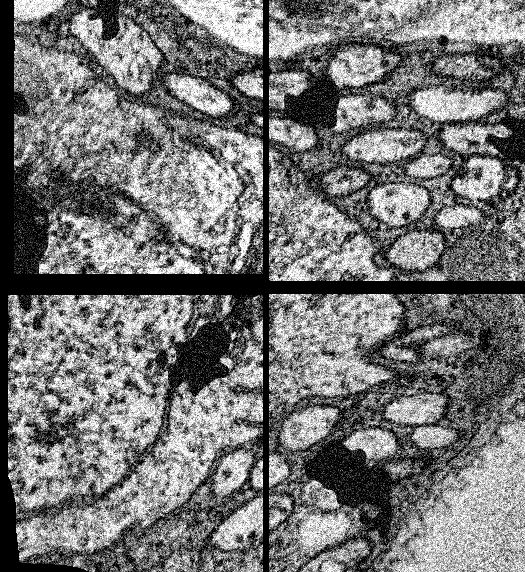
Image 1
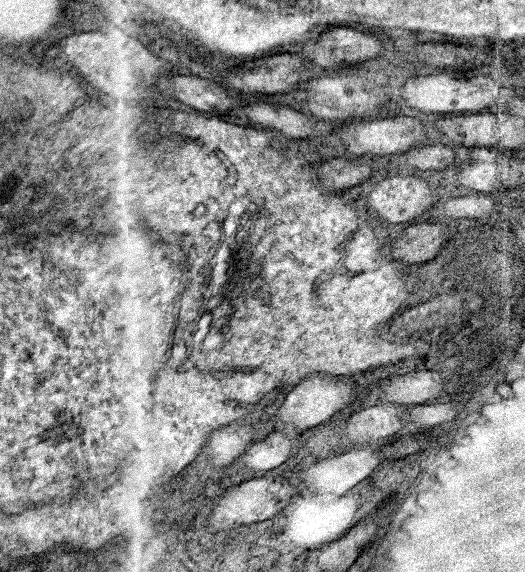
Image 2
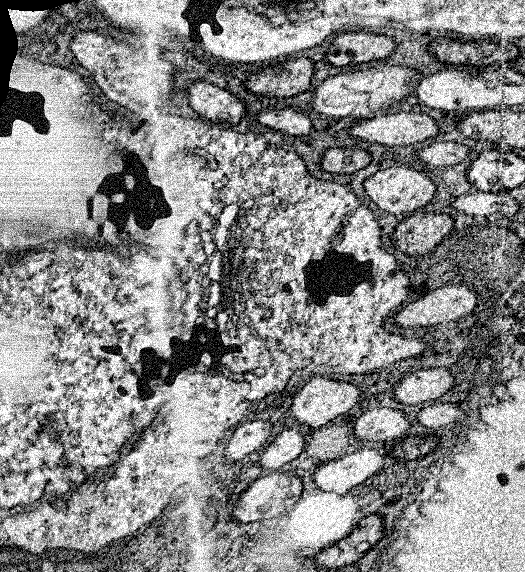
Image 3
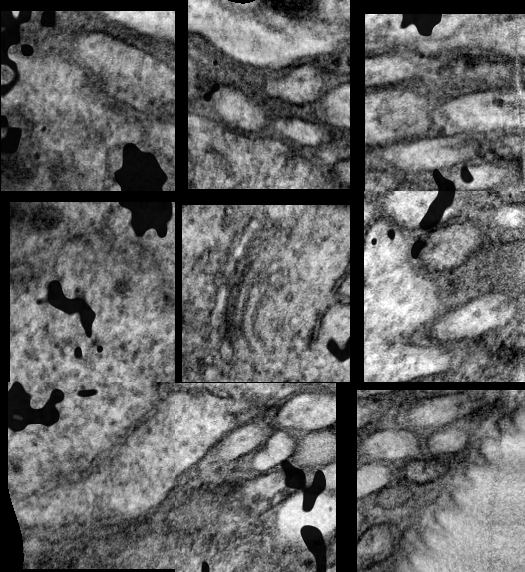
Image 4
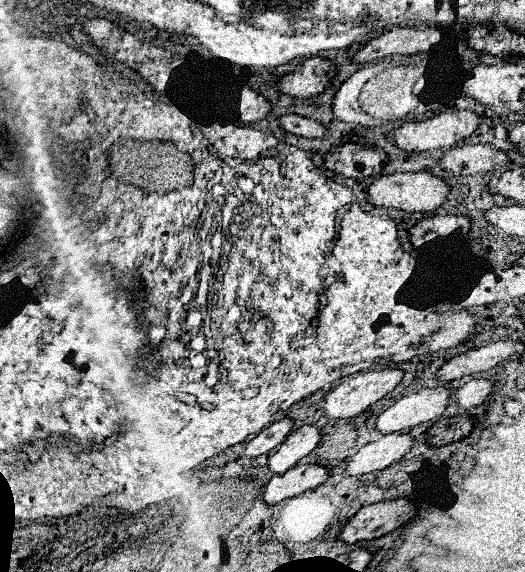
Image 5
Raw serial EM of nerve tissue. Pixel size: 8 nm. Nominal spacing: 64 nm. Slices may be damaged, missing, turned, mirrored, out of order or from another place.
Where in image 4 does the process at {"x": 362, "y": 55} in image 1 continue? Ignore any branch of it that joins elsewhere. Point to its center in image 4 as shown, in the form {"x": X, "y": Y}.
{"x": 378, "y": 71}

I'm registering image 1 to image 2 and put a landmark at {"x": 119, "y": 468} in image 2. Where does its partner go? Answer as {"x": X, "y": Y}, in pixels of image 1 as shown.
{"x": 119, "y": 471}

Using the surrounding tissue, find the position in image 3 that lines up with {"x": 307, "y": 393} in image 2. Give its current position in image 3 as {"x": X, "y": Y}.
{"x": 311, "y": 398}

